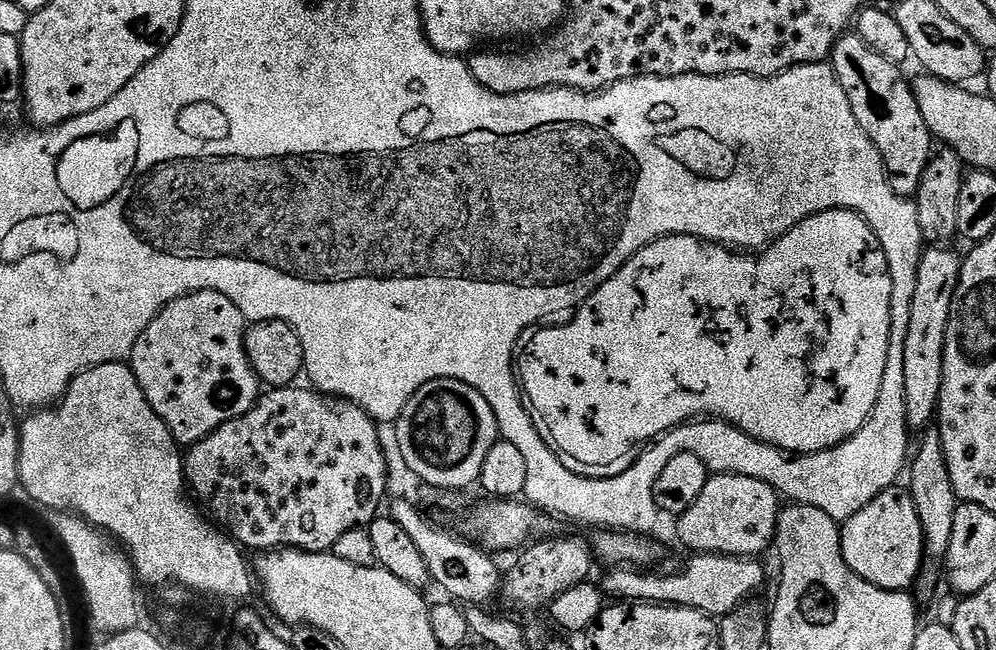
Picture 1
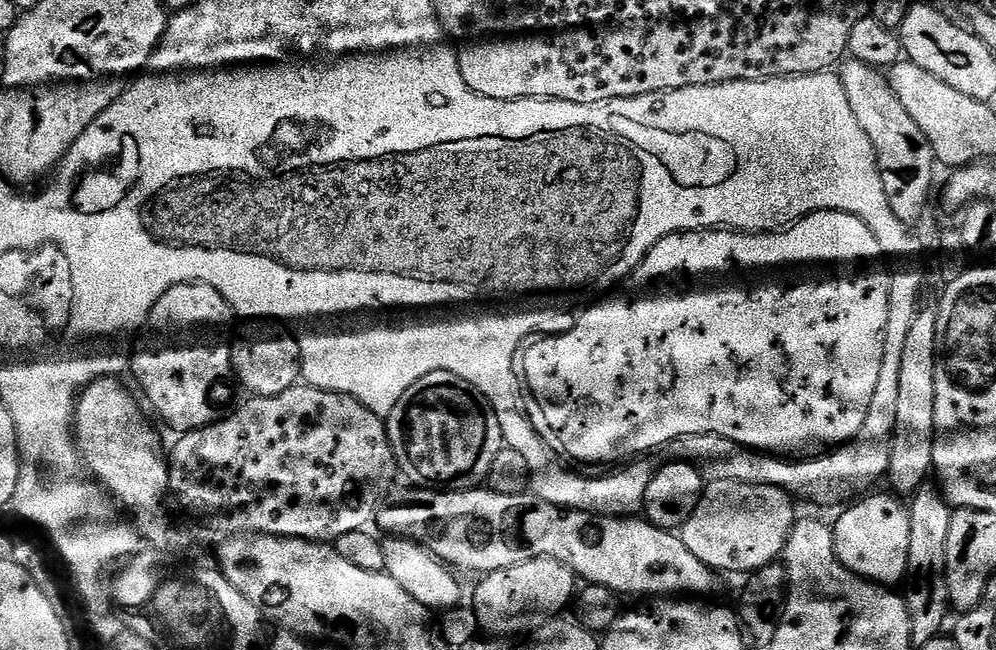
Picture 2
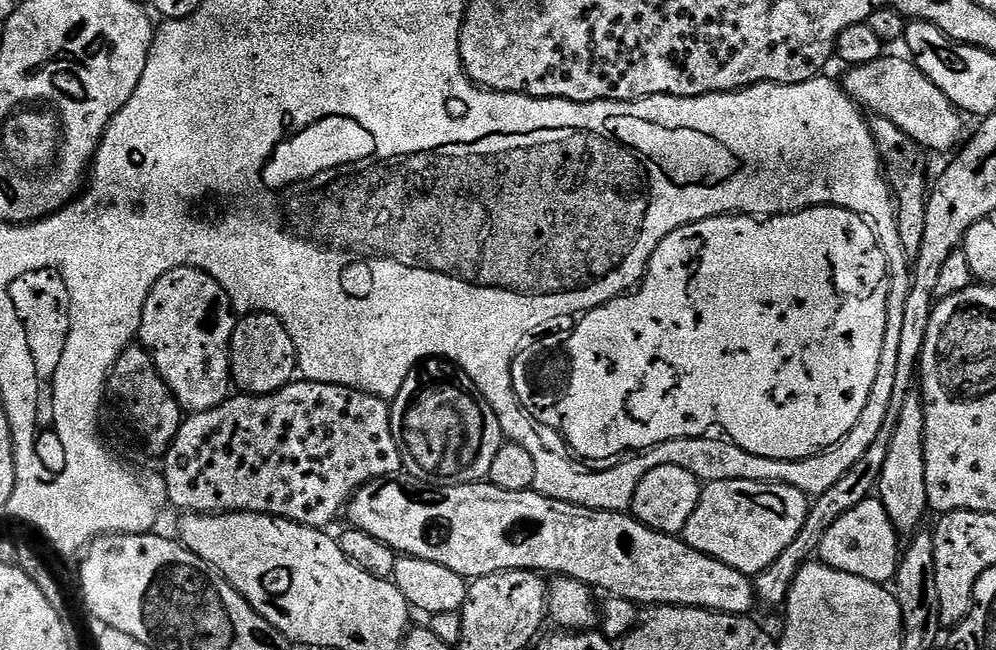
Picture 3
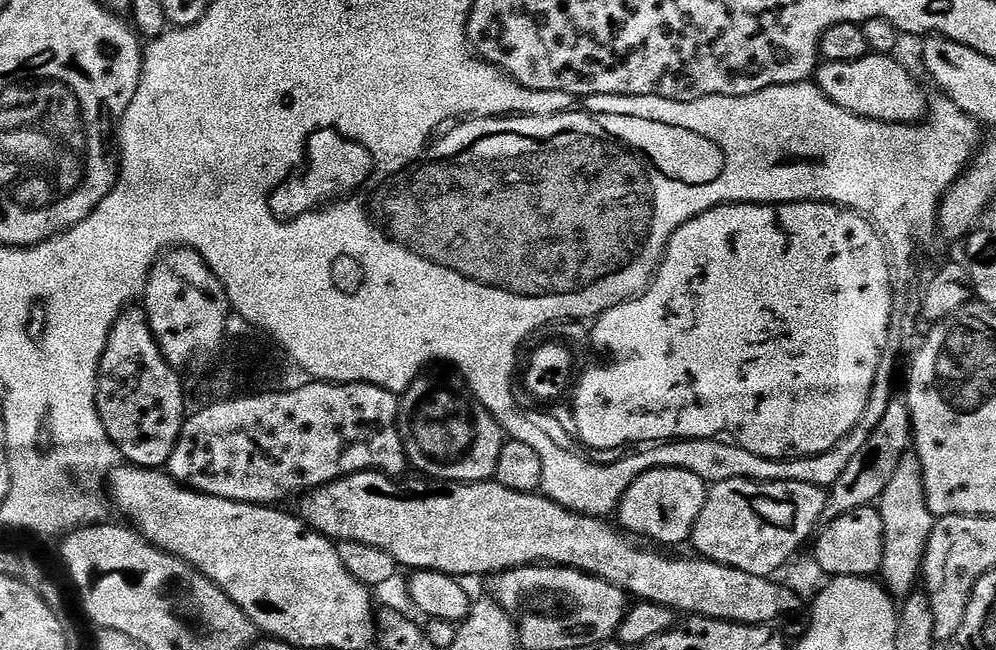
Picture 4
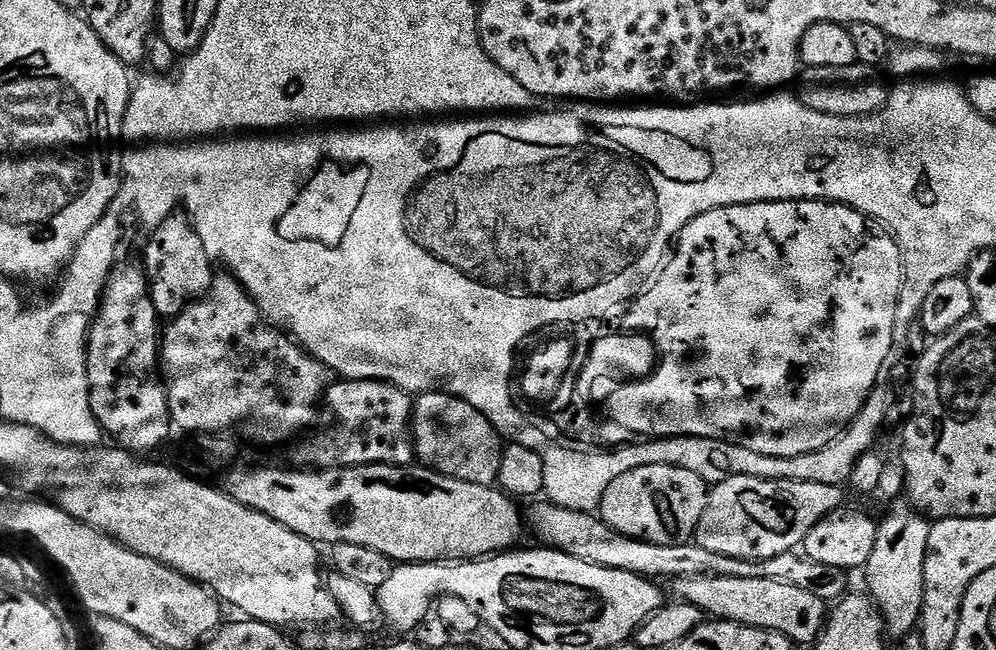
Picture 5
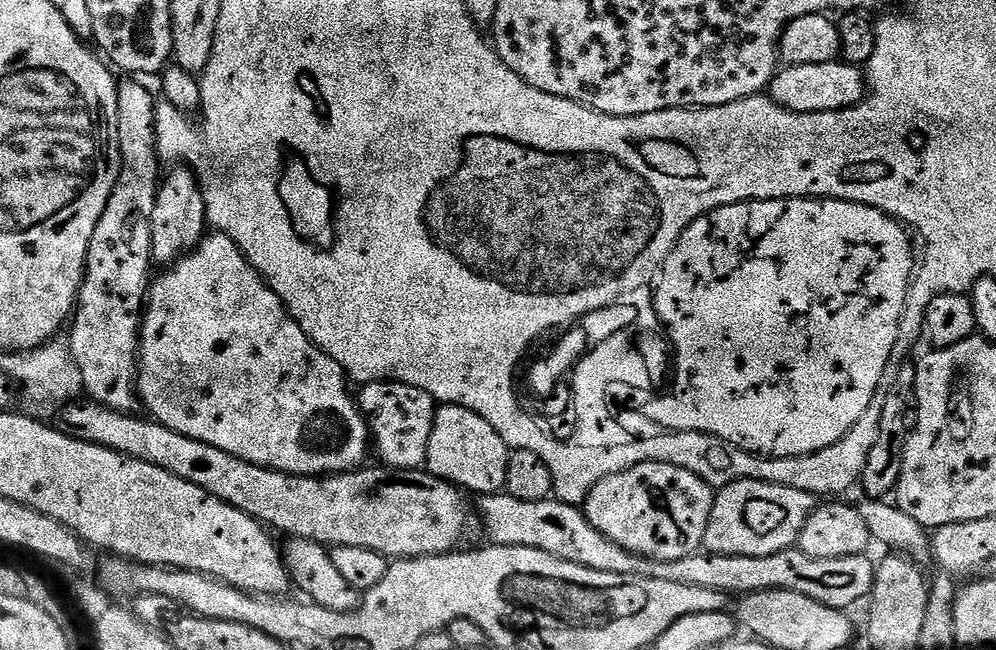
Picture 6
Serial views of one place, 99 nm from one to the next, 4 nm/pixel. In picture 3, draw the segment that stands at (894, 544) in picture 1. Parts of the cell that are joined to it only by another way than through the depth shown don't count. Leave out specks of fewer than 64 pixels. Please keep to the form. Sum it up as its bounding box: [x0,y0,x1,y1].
[818,498,902,585]

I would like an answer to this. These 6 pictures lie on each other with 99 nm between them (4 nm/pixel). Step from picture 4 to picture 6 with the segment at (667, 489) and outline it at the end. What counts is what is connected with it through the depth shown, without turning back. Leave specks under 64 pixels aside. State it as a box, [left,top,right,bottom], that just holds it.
[582,462,714,560]

